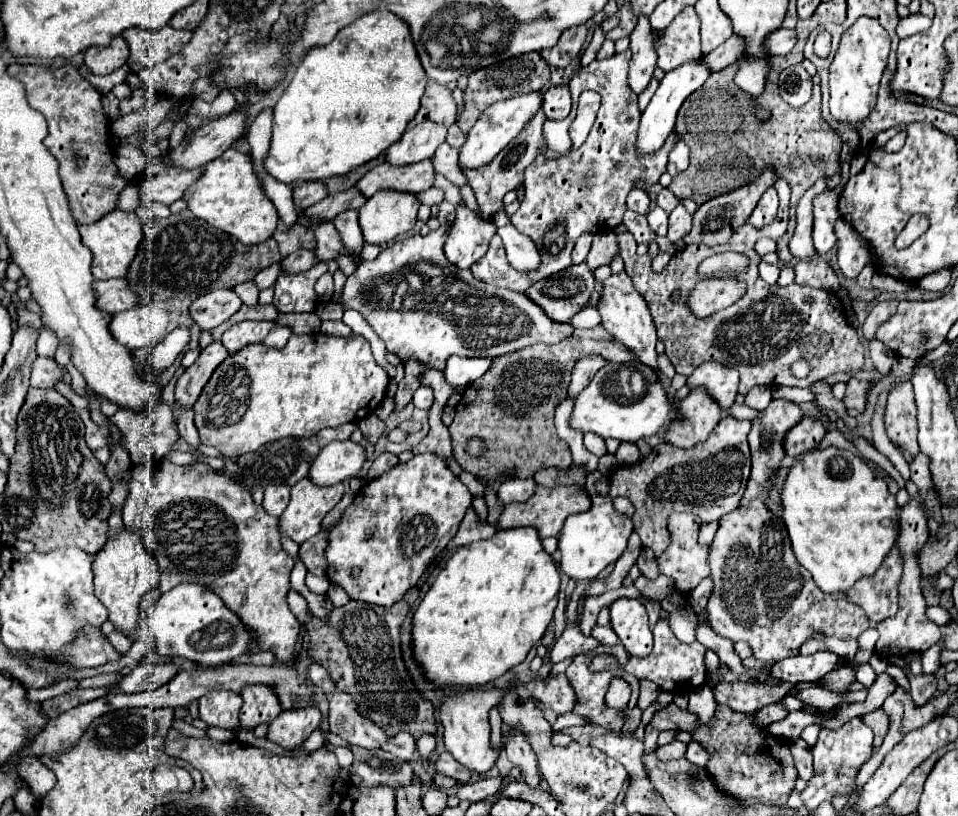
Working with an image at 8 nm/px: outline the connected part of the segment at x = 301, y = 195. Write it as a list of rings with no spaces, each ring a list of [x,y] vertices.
[[[307,183],[307,185],[297,185],[293,189],[293,203],[297,213],[301,213],[303,209],[319,203],[321,199],[327,197],[327,187],[323,183]]]

